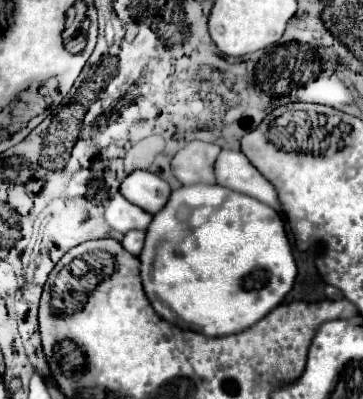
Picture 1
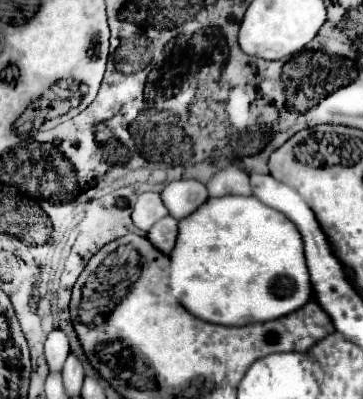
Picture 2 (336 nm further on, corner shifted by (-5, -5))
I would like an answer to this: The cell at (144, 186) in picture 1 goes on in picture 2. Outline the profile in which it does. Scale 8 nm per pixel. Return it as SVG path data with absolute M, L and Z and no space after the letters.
M193 179L171 181L161 191L161 201L167 207L169 215L175 219L183 219L189 213L193 213L207 197L209 195L207 195L205 185Z

